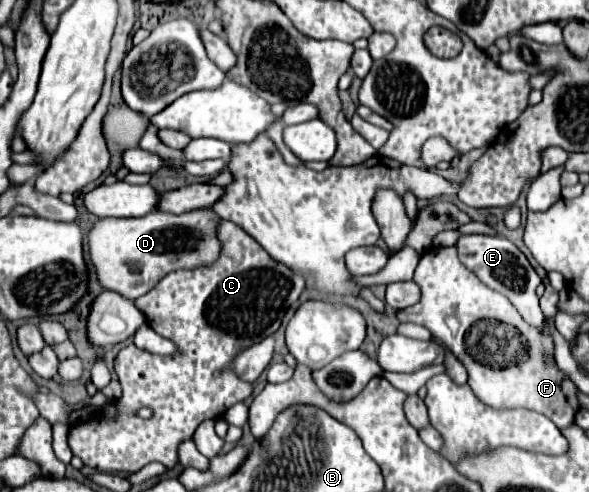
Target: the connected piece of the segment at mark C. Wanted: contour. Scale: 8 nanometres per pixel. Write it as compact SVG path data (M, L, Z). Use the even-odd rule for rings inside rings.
M221 222L219 236L223 242L223 250L217 266L171 272L163 280L159 280L159 284L151 292L135 300L135 306L147 316L149 326L163 338L175 340L181 352L177 356L157 356L141 352L135 344L127 344L119 350L115 358L115 372L119 376L123 394L119 400L115 400L115 418L107 418L105 412L99 410L89 420L81 420L69 426L69 448L85 462L85 466L97 472L119 476L135 474L153 460L165 464L167 468L173 468L177 464L179 440L191 438L201 422L221 418L227 408L251 396L253 384L241 380L229 366L239 352L251 348L253 344L279 330L287 308L301 296L305 278L289 270L285 264L273 260L247 232L243 232L233 222ZM143 406L153 410L151 420L137 418L137 408Z

